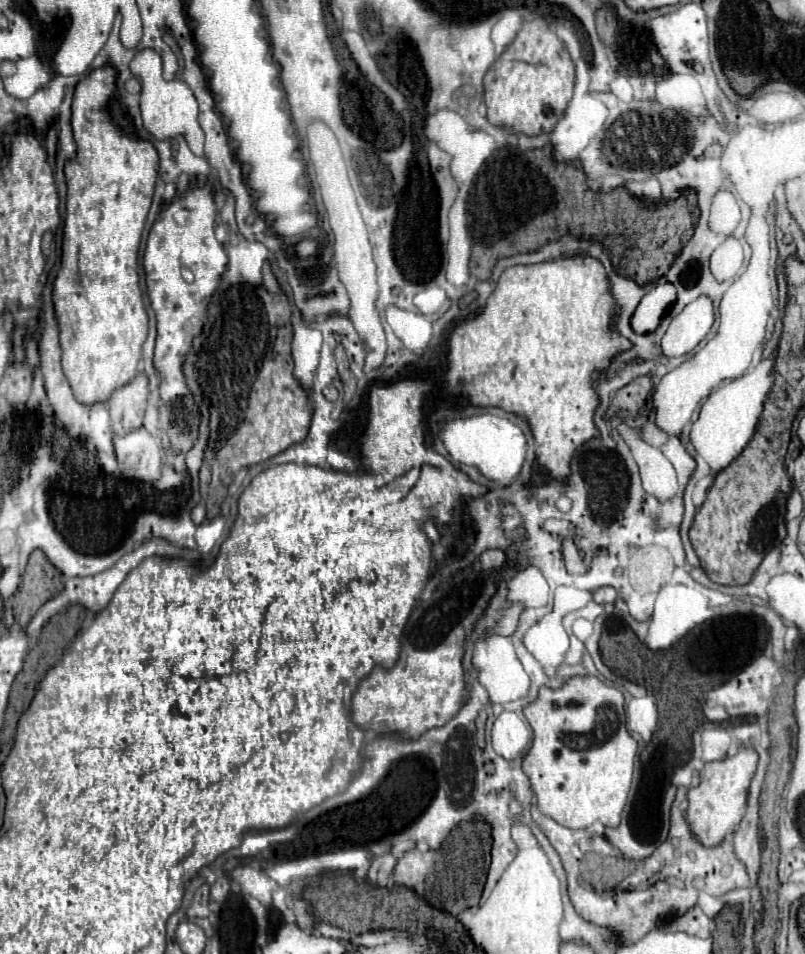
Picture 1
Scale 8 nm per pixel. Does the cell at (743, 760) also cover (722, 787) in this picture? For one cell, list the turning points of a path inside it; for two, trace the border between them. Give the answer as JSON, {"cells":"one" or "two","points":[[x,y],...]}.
{"cells":"one","points":[[733,789]]}

